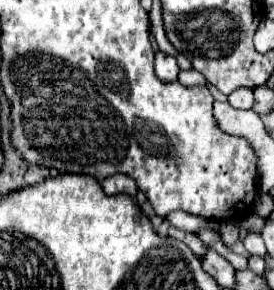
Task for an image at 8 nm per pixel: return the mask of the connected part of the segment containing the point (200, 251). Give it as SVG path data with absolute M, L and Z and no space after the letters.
M169 228L167 234L169 234L171 238L177 238L177 240L181 240L181 242L185 242L185 244L193 250L193 254L197 254L197 256L203 256L205 250L209 250L209 246L203 244L203 242L197 238L197 234L189 234L189 232L183 232L183 230L177 230L177 228Z

